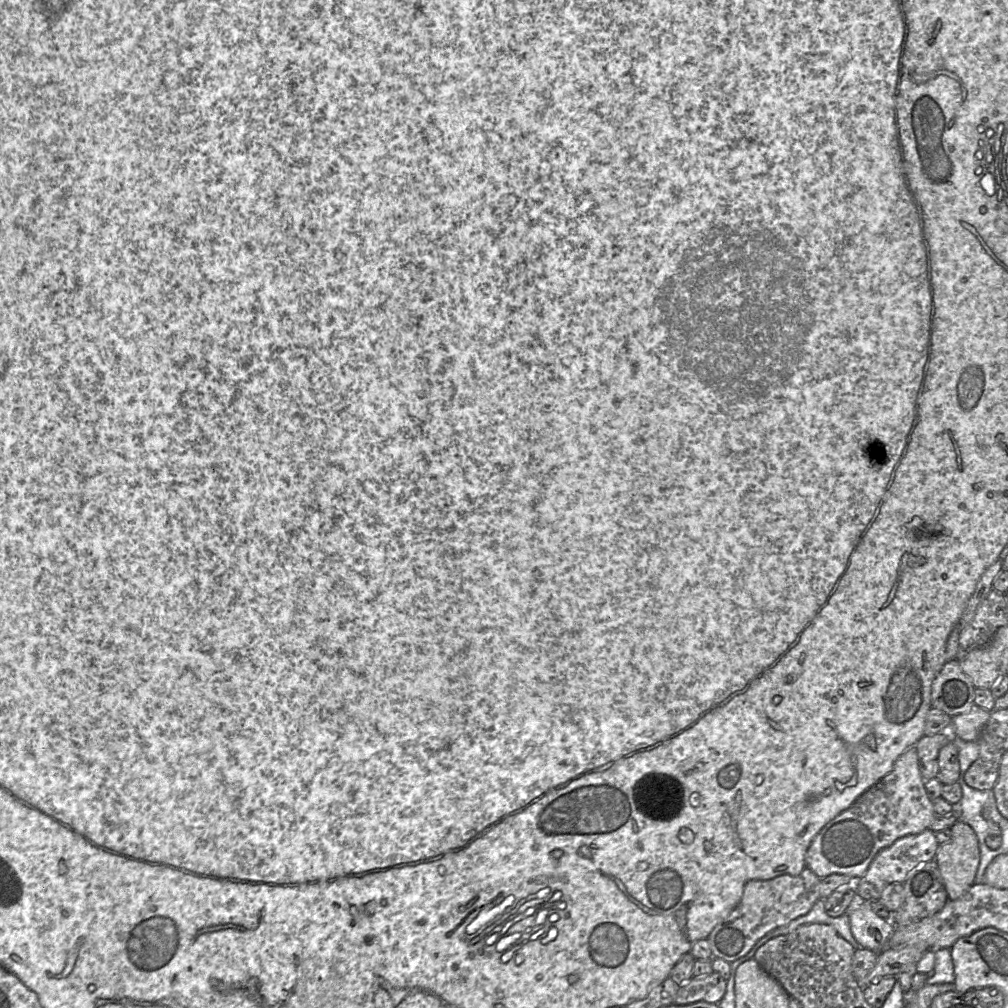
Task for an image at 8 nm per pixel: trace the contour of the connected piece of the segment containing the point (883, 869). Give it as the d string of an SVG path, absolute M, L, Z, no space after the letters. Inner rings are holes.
M930 829L897 839L893 844L879 851L866 873L861 878L854 880L854 889L858 898L864 902L878 901L887 885L891 883L903 884L907 875L918 865L935 859L938 848L939 843L935 833Z

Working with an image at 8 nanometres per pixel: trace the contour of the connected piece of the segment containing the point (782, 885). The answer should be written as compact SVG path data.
M807 866L797 876L784 874L770 880L748 881L740 903L707 937L713 958L733 962L745 956L769 932L807 914L821 898L820 881L821 878Z

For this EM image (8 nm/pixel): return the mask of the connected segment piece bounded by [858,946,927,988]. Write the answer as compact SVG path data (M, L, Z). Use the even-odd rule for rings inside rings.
M915 946L902 949L884 949L872 971L863 979L858 980L862 988L879 981L884 977L896 977L901 972L916 973L916 964L927 950Z

